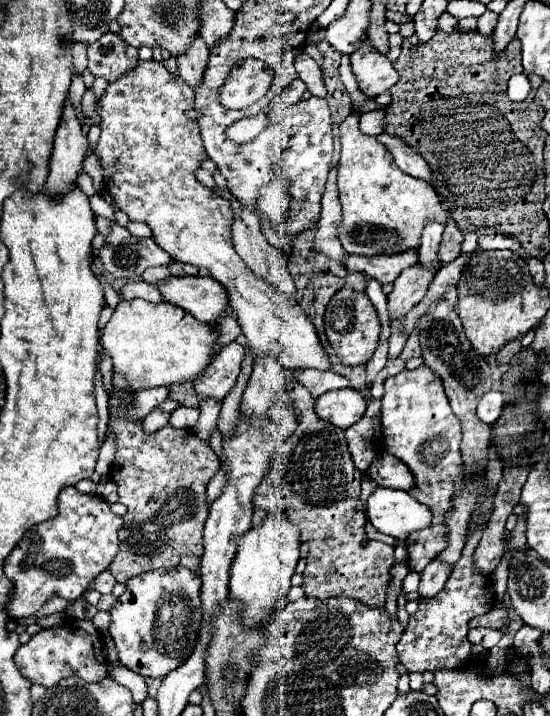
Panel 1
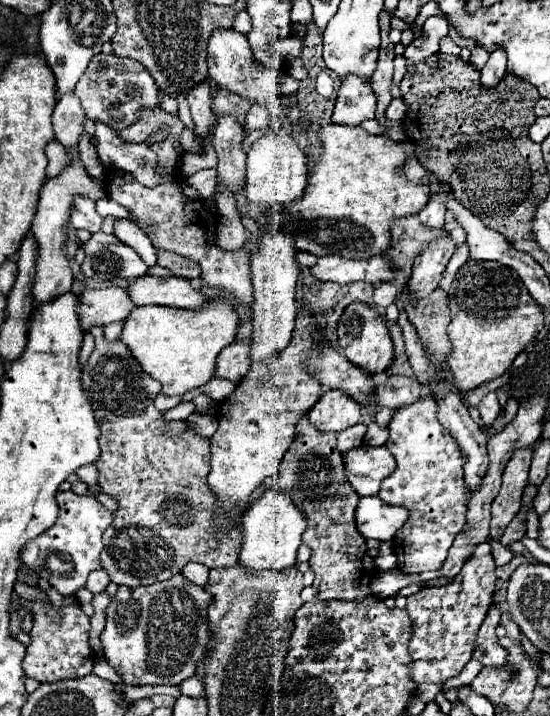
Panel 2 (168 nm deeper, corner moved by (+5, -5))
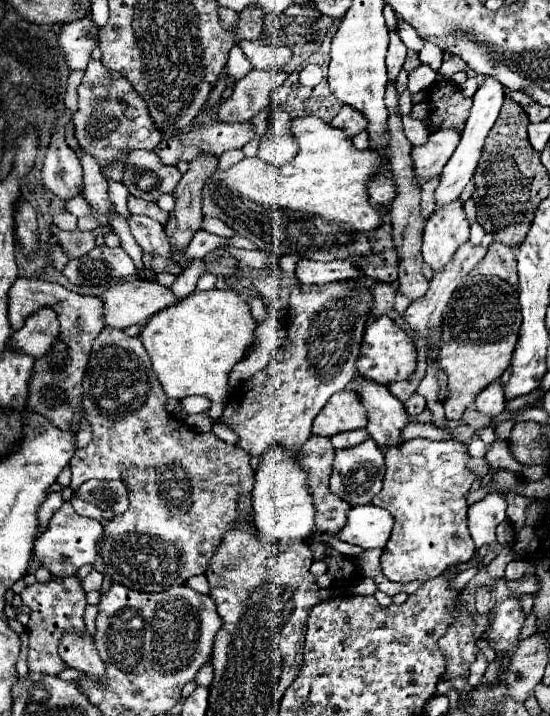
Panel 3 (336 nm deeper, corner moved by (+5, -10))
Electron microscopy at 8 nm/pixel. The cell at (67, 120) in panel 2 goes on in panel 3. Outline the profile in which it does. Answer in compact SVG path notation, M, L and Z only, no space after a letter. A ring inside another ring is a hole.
M82 152L82 168L84 168L84 178L86 178L82 196L93 210L93 214L78 218L78 228L94 230L98 226L109 225L109 215L115 212L114 204L108 196L108 180L104 178L98 162L94 162L94 158L86 152Z

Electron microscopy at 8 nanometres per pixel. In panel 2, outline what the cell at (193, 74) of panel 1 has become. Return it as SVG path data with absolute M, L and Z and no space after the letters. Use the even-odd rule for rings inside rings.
M210 77L202 79L202 83L194 85L194 89L190 89L190 93L186 93L186 99L190 103L190 113L192 119L196 123L196 131L202 137L210 137L210 125L214 121L212 111L210 111L210 103L212 103L212 93L210 93Z

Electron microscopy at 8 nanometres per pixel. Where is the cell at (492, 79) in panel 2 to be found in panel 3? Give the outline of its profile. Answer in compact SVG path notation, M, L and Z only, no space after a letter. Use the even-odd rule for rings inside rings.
M486 78L484 84L478 88L478 92L474 94L474 104L472 104L472 110L470 110L470 116L466 120L466 126L464 126L464 132L462 132L462 140L456 148L456 152L452 154L452 158L448 160L448 164L444 166L444 172L442 172L442 182L436 190L436 204L442 206L442 204L448 204L452 202L454 198L460 196L460 192L464 190L464 186L470 182L470 178L474 176L474 170L476 170L476 164L480 160L480 154L482 154L482 148L484 148L484 140L490 132L490 128L494 126L496 118L498 118L498 112L500 112L500 106L504 102L504 86L500 86L498 80L494 78Z

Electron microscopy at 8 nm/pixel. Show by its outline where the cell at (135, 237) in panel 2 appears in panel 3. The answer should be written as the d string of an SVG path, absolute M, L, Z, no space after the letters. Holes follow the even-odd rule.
M80 196L80 198L70 198L70 202L66 202L66 210L70 214L74 214L76 218L84 216L84 214L90 214L90 206L86 204L86 200Z

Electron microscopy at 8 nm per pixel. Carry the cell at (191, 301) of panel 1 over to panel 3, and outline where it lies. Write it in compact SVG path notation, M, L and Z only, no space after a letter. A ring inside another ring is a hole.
M144 278L112 286L100 300L104 304L104 326L118 330L144 324L156 312L178 302L170 288Z

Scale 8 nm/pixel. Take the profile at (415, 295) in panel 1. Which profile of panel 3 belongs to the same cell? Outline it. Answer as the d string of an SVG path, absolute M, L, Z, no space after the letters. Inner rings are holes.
M456 198L450 206L436 208L424 230L424 246L422 256L424 262L436 270L444 268L454 254L454 250L468 240L470 222L464 212L462 198Z

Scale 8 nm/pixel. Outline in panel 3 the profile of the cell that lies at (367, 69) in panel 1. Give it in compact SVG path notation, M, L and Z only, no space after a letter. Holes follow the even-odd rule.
M342 106L338 116L332 120L332 126L346 130L346 136L354 138L366 128L366 118L362 118L362 114L358 114L358 110L354 110L352 106Z

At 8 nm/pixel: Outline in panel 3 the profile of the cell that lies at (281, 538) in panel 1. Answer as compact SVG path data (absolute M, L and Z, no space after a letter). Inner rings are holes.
M270 446L266 456L260 458L252 490L254 524L260 532L260 540L266 544L278 544L282 550L310 538L316 514L312 494L308 490L308 472L296 462L296 458L296 454L288 454L282 446Z

